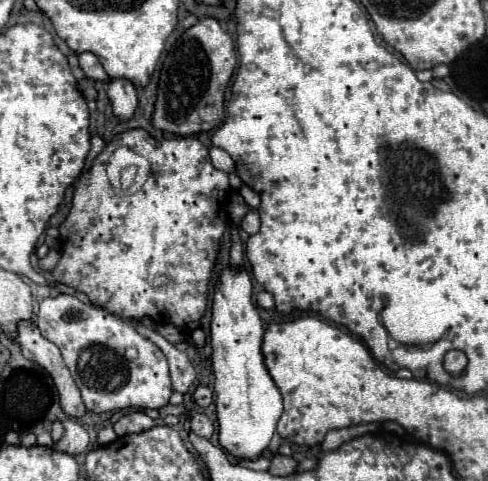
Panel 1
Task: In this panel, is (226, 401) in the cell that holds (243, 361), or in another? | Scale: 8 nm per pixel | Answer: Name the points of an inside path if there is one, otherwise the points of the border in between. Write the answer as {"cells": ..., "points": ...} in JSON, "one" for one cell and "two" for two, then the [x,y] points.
{"cells":"one","points":[[239,372],[241,381],[227,384]]}

